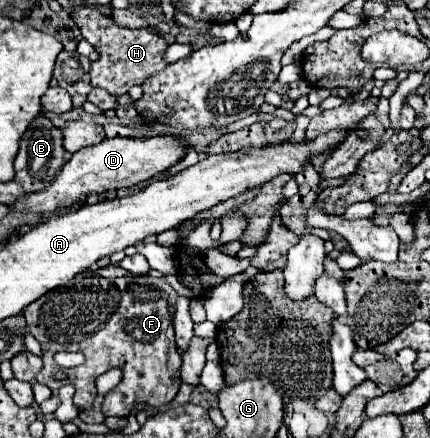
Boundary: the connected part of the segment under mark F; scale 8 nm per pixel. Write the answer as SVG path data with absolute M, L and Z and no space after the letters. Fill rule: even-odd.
M116 266L86 270L68 284L46 292L24 308L26 324L42 346L44 366L36 380L46 384L50 390L58 390L62 384L74 382L74 404L80 410L88 410L96 400L94 380L110 368L122 368L122 382L108 392L100 404L104 416L124 418L138 400L154 408L172 402L180 388L180 358L170 358L170 350L176 350L172 328L174 300L174 288L162 278L136 276ZM60 350L82 352L86 356L86 364L76 368L54 366L52 356ZM56 372L66 372L68 380L56 380Z

